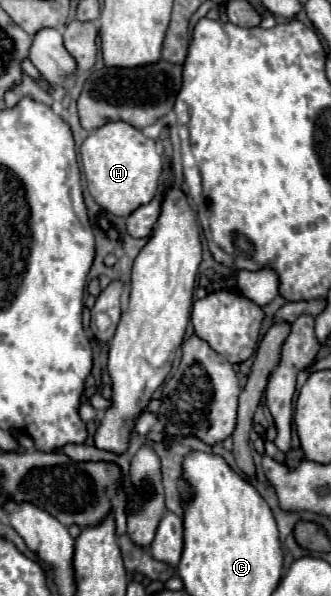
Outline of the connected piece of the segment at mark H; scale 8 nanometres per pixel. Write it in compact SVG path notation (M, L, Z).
M107 122L87 136L81 144L81 162L93 200L115 216L129 216L135 208L149 204L159 190L163 172L159 146L127 122Z

